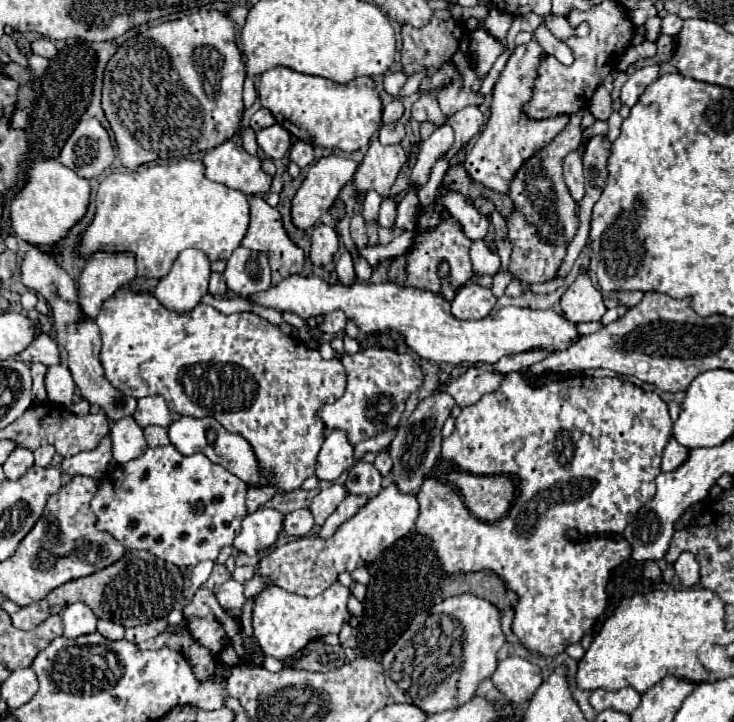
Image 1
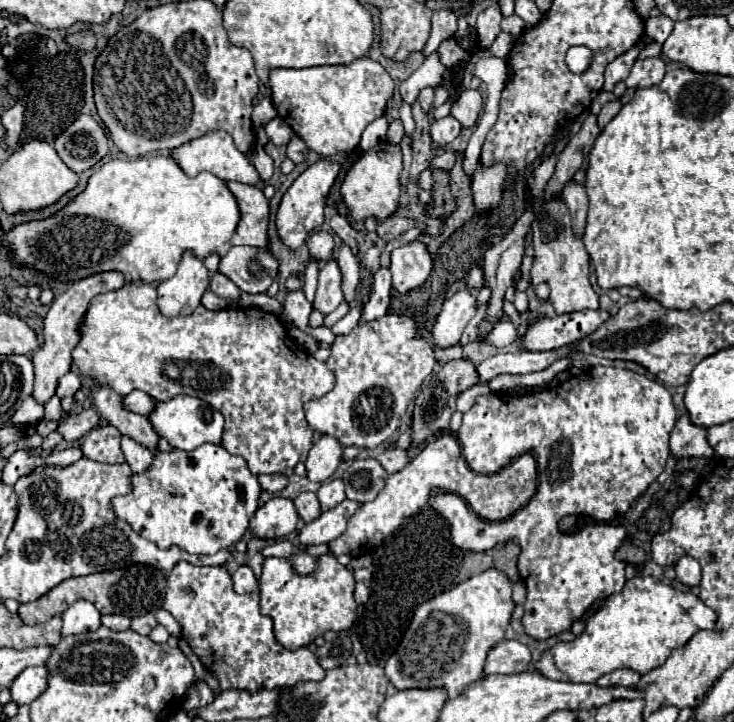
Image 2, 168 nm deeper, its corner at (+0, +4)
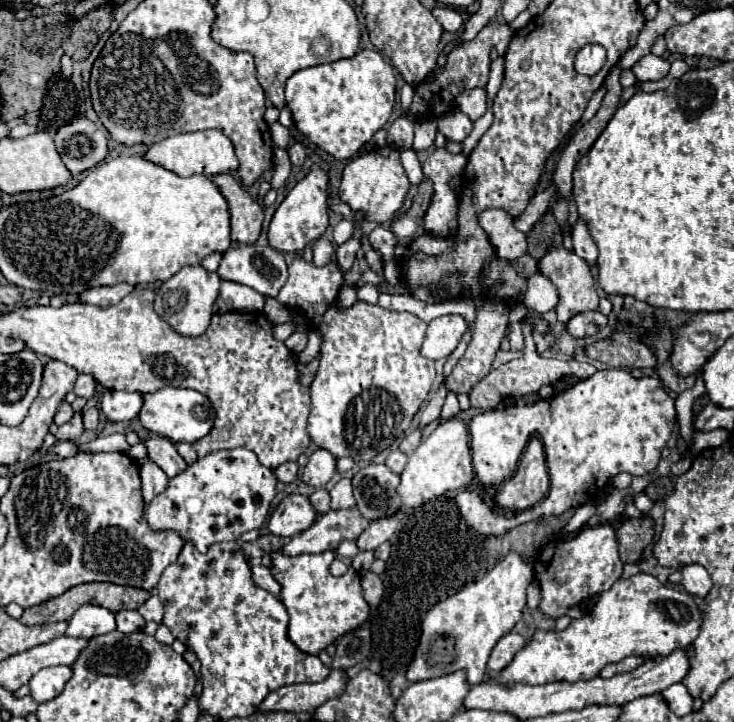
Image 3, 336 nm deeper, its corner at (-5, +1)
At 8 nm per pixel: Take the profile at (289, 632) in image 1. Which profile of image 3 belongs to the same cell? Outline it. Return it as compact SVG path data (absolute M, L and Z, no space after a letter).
M281 552L271 554L271 572L281 584L281 602L289 612L289 638L307 654L319 654L339 636L361 626L369 616L369 604L365 602L361 588L361 574L349 566L343 576L331 576L329 564L333 558L333 552L303 554L295 558L283 556Z

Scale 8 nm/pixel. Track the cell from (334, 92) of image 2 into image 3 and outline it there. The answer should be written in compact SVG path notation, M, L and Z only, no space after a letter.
M363 48L351 58L295 72L285 84L285 98L307 140L337 160L349 160L389 120L395 104L395 74L377 50Z

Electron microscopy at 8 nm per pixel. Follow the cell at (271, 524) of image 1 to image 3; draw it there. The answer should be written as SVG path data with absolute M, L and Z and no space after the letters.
M291 494L287 496L271 514L269 530L275 536L295 536L303 530L307 530L317 518L315 508L311 506L309 498L303 494Z

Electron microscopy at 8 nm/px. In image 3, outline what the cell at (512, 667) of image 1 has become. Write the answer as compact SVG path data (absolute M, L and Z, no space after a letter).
M517 632L505 634L505 636L495 644L495 648L493 648L491 656L489 656L487 668L489 668L491 672L501 672L501 670L513 660L513 656L515 656L523 646L525 646L525 640L523 640L521 634L517 634Z

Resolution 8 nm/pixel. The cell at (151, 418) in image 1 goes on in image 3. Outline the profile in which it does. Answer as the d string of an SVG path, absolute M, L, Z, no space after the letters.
M107 390L101 400L101 412L111 422L125 422L133 420L143 406L143 396L139 392L119 392Z

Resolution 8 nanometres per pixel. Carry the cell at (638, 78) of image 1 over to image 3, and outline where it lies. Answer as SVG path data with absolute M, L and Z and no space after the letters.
M647 54L641 60L635 62L635 66L631 68L637 76L637 80L647 82L647 80L661 80L669 74L669 60L655 56L655 54Z

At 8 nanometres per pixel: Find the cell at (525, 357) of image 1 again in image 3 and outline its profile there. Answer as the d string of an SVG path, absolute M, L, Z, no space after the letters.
M595 310L595 312L581 312L573 316L567 324L567 330L575 338L587 338L587 336L597 334L605 326L607 326L607 316Z

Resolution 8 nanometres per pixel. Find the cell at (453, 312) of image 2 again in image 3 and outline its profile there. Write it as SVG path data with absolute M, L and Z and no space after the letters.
M439 316L431 320L421 346L421 356L429 360L447 358L457 348L465 330L467 322L461 316Z

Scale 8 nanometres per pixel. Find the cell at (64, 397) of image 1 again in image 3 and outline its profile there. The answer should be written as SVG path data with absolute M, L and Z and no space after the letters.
M79 374L79 378L77 378L77 382L75 382L75 394L77 396L83 396L83 398L91 398L93 394L95 394L95 386L97 386L97 382L95 382L95 378L91 376L91 374Z

